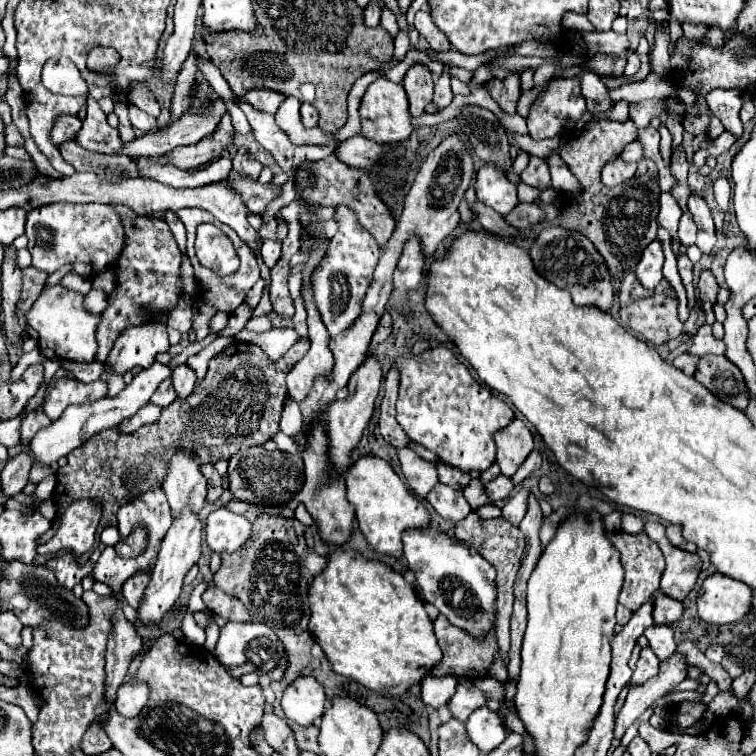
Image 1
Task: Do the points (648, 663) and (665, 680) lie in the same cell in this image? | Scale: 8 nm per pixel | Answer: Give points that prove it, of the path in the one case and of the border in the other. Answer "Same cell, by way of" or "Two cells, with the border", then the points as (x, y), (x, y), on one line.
Two cells, with the border (631, 684), (633, 686), (642, 685), (642, 683), (647, 683), (648, 679), (654, 678), (659, 673), (659, 666), (661, 662)

